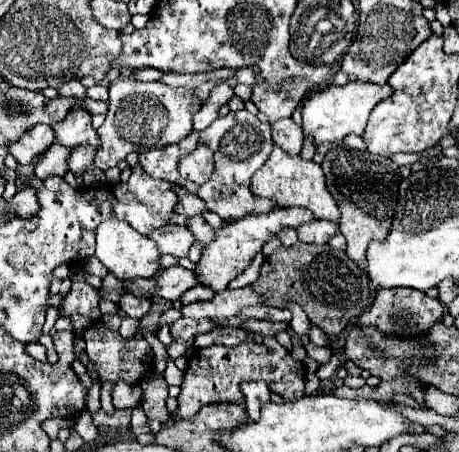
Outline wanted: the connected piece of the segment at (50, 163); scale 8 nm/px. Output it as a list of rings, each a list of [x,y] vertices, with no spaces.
[[[53,143],[41,155],[41,159],[37,161],[37,165],[35,165],[35,177],[41,179],[41,181],[45,181],[47,177],[53,177],[53,175],[63,177],[67,173],[67,153],[69,153],[67,147]]]

